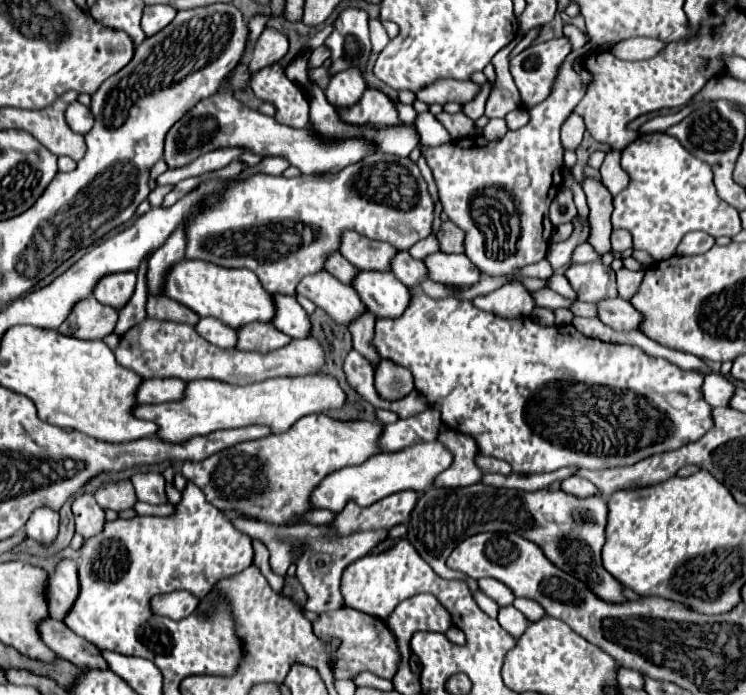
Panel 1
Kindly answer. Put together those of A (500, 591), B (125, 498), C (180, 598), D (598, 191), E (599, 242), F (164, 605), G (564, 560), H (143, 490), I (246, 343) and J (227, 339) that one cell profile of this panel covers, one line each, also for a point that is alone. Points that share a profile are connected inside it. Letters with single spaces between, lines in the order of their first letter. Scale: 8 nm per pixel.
A
B
C F
D E
G
H
I
J

